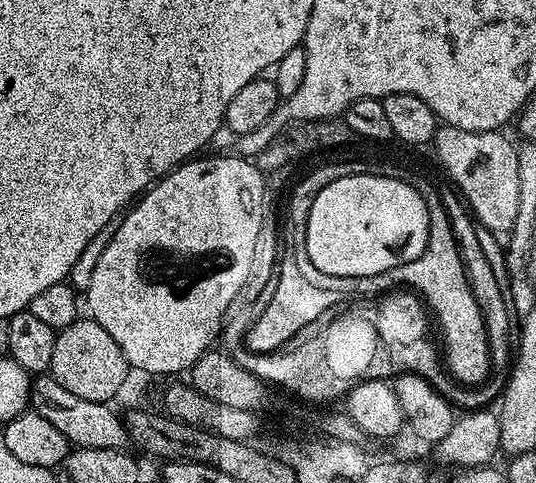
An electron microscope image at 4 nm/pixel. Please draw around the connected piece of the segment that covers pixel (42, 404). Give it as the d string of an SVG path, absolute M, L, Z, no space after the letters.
M39 374L31 382L30 407L41 418L53 422L61 434L65 434L68 445L75 448L92 448L93 450L126 449L129 444L127 427L124 426L120 413L111 409L110 403L85 402L85 398L77 398L77 394L69 394L65 386L61 386L50 374Z

